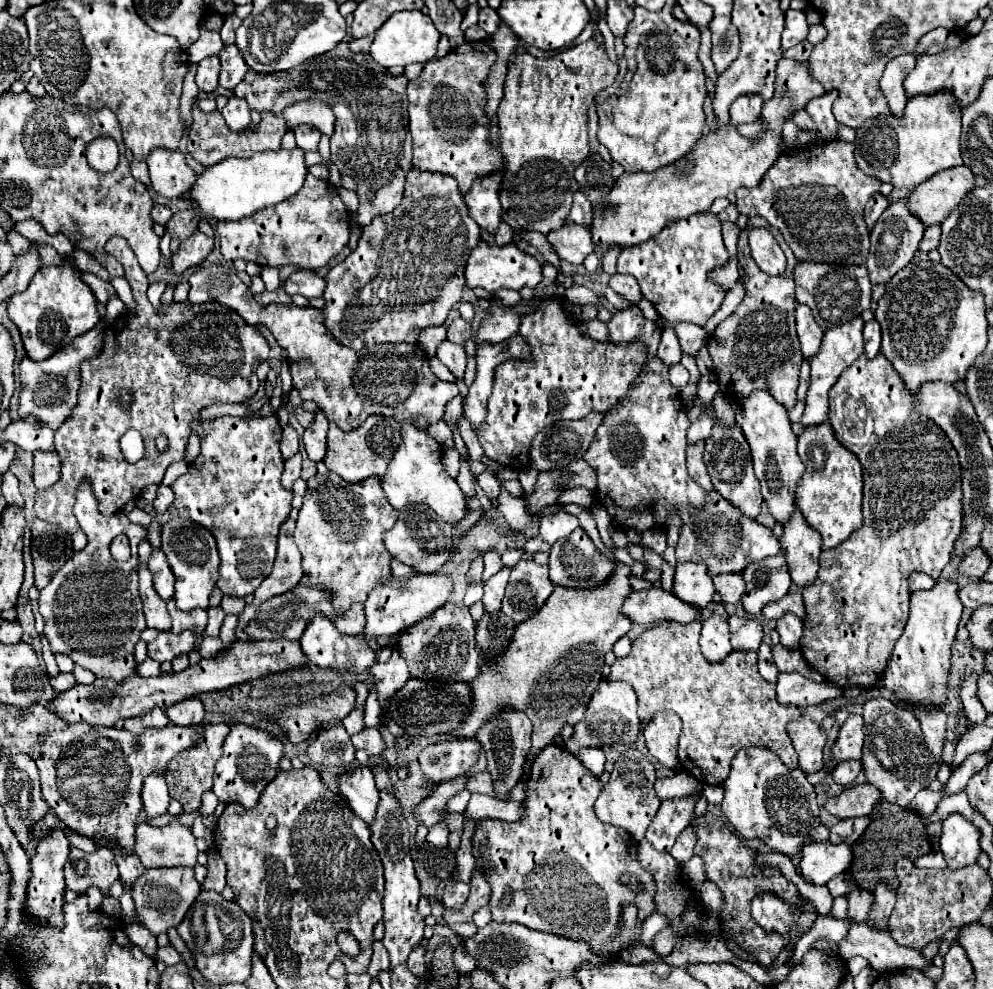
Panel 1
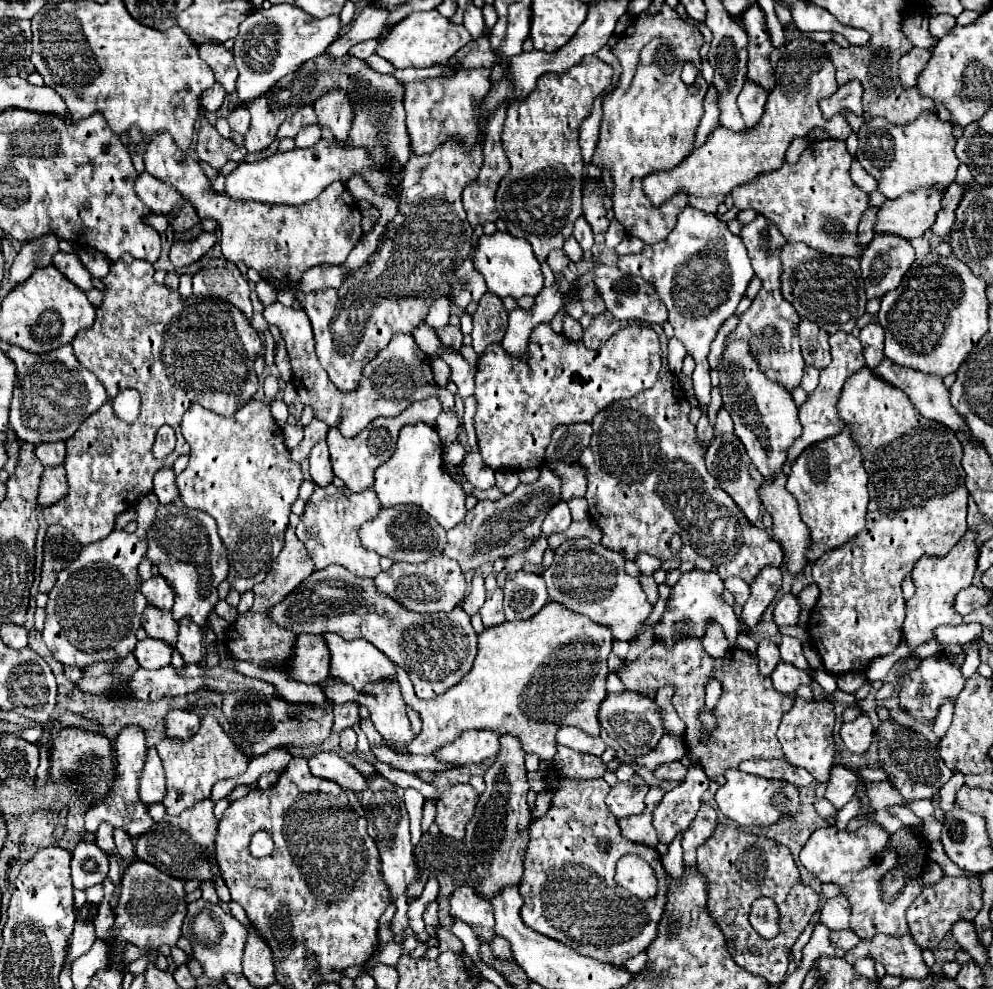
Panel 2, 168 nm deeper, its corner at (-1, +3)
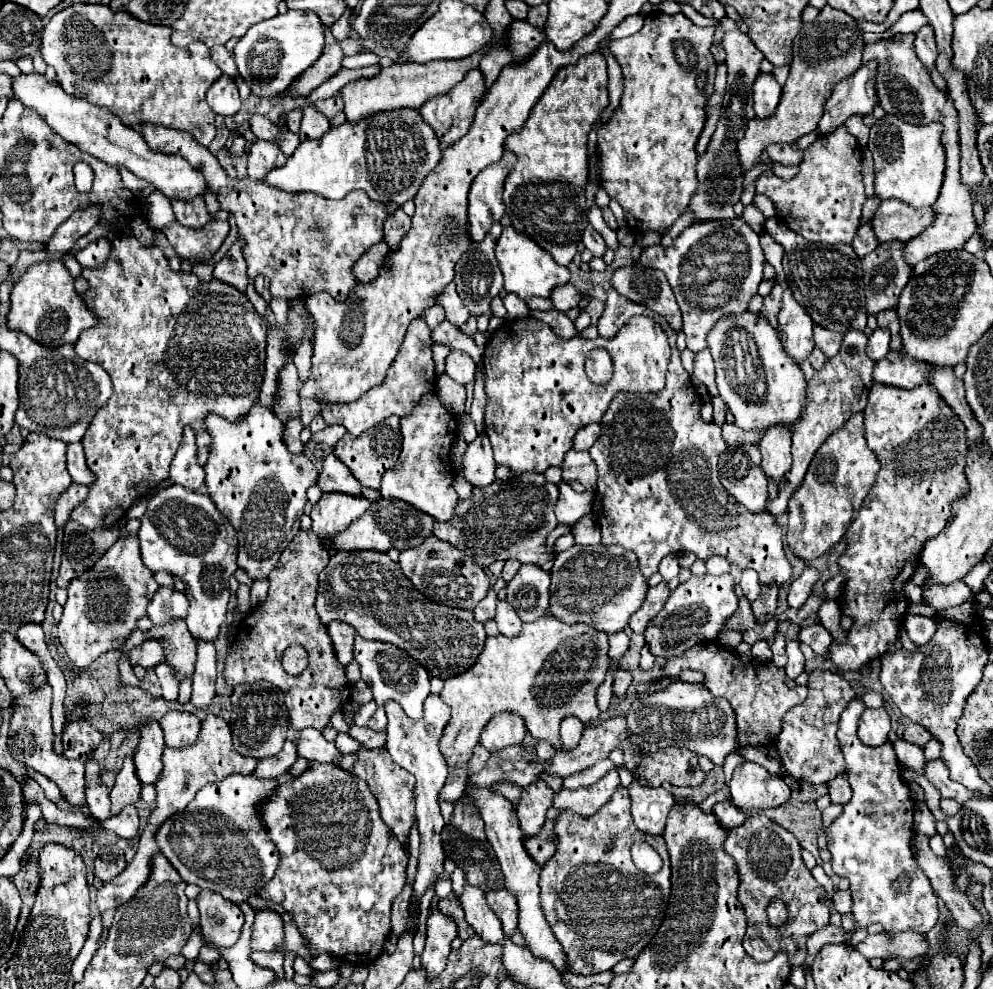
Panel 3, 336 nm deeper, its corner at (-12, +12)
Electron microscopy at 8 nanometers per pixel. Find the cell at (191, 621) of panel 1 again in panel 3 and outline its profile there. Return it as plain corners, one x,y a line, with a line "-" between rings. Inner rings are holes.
198,644
198,660
196,670
192,676
192,698
190,702
196,708
208,708
212,704
212,698
216,684
216,650
214,644

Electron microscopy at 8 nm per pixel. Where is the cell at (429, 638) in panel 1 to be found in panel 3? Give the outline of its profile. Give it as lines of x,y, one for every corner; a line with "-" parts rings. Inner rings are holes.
376,550
336,552
322,572
316,610
324,624
332,620
348,622
362,638
396,644
442,680
474,666
486,640
484,626
474,620
472,612
428,600
402,574
400,564

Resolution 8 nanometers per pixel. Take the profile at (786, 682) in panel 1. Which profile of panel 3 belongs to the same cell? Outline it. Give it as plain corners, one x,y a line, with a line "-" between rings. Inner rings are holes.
792,640
786,644
786,654
788,654
788,664
786,664
786,676
794,680
798,674
804,672
804,654
798,648
798,642

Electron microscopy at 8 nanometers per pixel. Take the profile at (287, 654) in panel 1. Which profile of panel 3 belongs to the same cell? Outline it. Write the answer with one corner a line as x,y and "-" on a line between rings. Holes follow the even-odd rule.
332,622
332,624
328,624
328,632
332,636
338,660
342,664
350,664
352,658
354,658
354,636
356,636
356,630
350,624
344,624
344,622

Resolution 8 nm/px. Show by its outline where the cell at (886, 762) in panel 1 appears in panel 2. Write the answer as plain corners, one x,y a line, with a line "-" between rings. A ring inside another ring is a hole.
893,719
881,721
879,727
875,729
875,735
879,739
879,761
881,761
881,769
889,775
891,785
901,793
901,797
905,797
907,801
913,799
931,799
951,777
949,771
939,773
939,767
945,767
945,763
941,761
941,755
937,753
937,745
929,743
925,735
903,727
899,723
895,723

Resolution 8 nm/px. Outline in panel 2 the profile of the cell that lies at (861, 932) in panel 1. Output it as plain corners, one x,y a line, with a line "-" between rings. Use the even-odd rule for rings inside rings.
847,929
847,931
833,931
833,933
831,933
831,941
833,941
835,945
839,945
841,949
849,951
849,949
857,947
857,943
859,943
861,939
857,937
857,933
855,933
855,931

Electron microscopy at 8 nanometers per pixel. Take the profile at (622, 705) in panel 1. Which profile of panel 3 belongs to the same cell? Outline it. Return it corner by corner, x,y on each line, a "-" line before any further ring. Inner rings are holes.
676,680
664,690
650,696
636,698
628,712
628,726
632,732
644,736
650,744
680,746
694,754
708,756
716,766
724,764
724,758
736,750
736,714
724,698
716,698
704,684
688,684

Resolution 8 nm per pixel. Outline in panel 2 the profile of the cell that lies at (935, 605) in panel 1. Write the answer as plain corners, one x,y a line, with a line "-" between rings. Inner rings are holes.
967,531
961,537
961,541
955,545
955,549
949,551
949,555
945,555
943,559
923,557
915,565
911,577
915,581
917,591
907,601
907,617
903,625
903,639
911,653
917,647
935,639
933,631
937,629
937,625
959,625
961,623
963,617
955,611
955,595
971,583
975,569
977,569
977,543
975,543
973,531

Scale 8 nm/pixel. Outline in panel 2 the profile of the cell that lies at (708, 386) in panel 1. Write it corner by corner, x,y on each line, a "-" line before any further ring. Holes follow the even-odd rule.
685,207
677,217
677,227
667,239
645,245
639,253
621,255
617,269
629,275
637,275
651,283
669,311
669,323
675,329
675,337
693,355
696,367
693,371
693,391
701,407
711,401
711,377
707,353
715,339
715,333
727,317
731,317
745,293
747,283
753,277
753,267
743,241
727,229
715,213
705,213
695,207

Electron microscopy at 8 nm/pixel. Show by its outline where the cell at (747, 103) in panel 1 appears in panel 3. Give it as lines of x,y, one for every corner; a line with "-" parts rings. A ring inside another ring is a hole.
758,74
754,82
754,112
758,118
770,116
780,102
782,88
772,74

